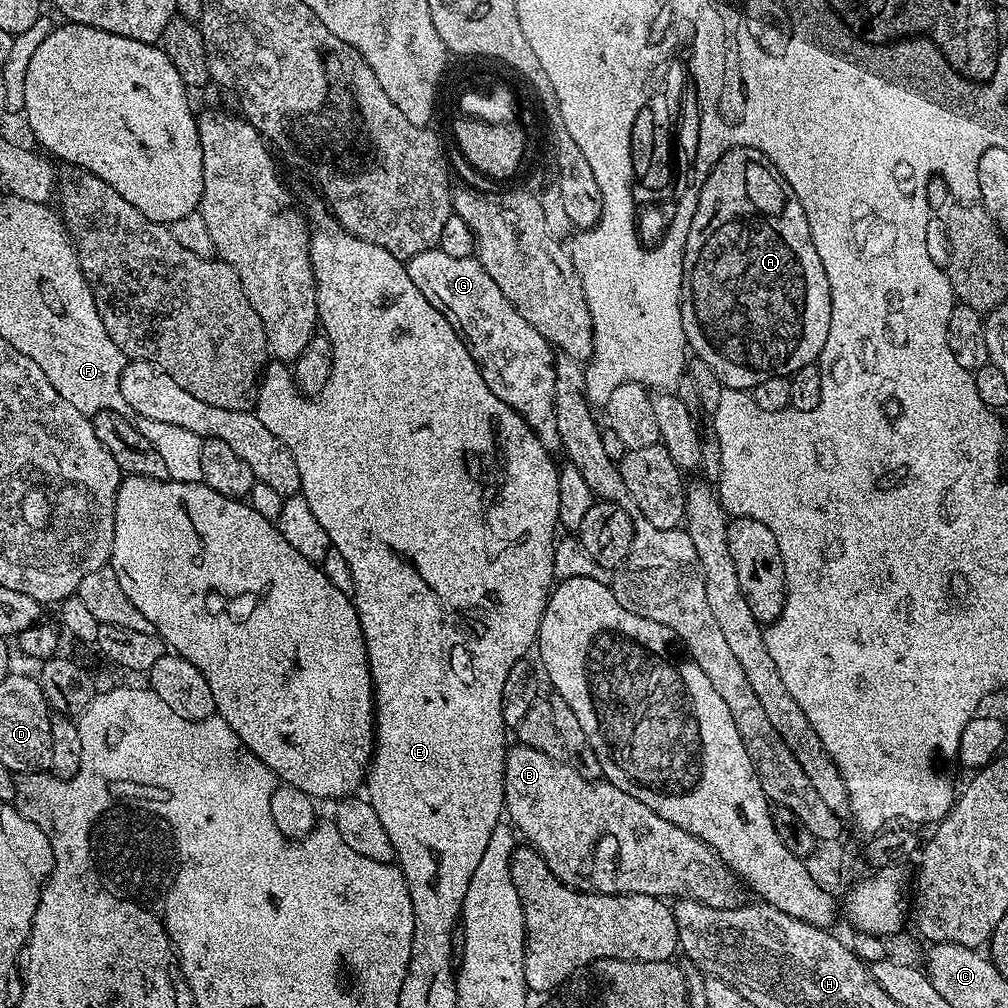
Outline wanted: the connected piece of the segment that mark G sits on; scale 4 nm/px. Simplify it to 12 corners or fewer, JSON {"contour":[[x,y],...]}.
{"contour":[[472,256],[406,261],[486,386],[549,450],[557,353]]}

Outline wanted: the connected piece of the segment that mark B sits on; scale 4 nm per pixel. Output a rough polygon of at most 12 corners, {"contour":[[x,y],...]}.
{"contour":[[519,742],[504,811],[571,891],[715,908],[706,842]]}

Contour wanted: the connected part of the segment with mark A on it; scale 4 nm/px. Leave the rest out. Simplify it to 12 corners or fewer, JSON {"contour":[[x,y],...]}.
{"contour":[[768,157],[698,190],[680,313],[728,390],[817,363],[830,282]]}

